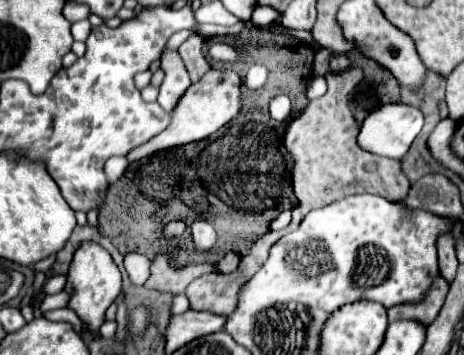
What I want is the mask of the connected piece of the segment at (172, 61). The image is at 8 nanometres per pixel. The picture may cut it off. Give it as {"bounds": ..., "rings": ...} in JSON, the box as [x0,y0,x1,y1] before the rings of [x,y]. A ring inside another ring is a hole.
{"bounds":[158,48,190,112],"rings":[[[166,48],[162,52],[162,70],[164,70],[164,82],[160,86],[160,94],[158,94],[158,104],[166,110],[172,112],[174,106],[178,104],[180,96],[186,92],[186,88],[190,86],[190,78],[188,72],[184,68],[184,62],[178,54],[178,50],[170,50]]]}

